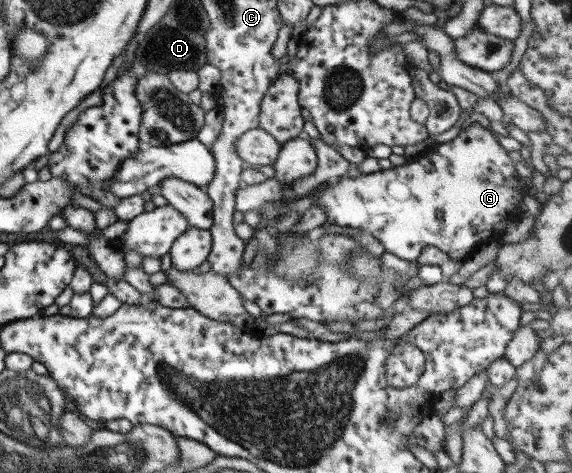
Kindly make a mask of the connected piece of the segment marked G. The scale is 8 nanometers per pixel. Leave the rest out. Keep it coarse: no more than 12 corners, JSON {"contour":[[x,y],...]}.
{"contour":[[479,123],[402,167],[331,181],[327,222],[455,261],[528,216]]}

